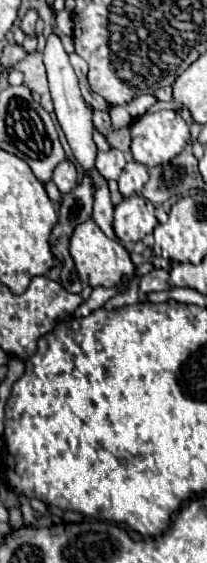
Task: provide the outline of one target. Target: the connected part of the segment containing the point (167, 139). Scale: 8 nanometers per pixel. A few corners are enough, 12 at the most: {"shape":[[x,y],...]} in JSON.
{"shape":[[147,112],[131,126],[137,162],[159,166],[187,146],[179,112]]}

